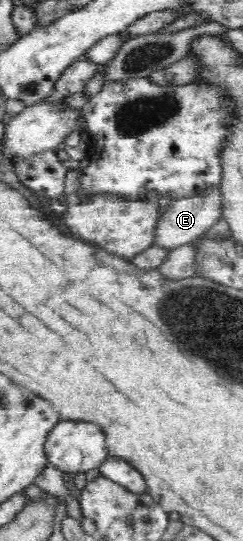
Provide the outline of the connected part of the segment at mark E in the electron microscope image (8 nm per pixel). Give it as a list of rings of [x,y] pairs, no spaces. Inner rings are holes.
[[[214,185],[192,196],[173,199],[166,206],[159,223],[157,223],[157,237],[155,237],[156,243],[154,245],[175,249],[195,242],[211,227],[217,225],[221,217],[223,217],[223,194],[221,194],[220,185]]]

